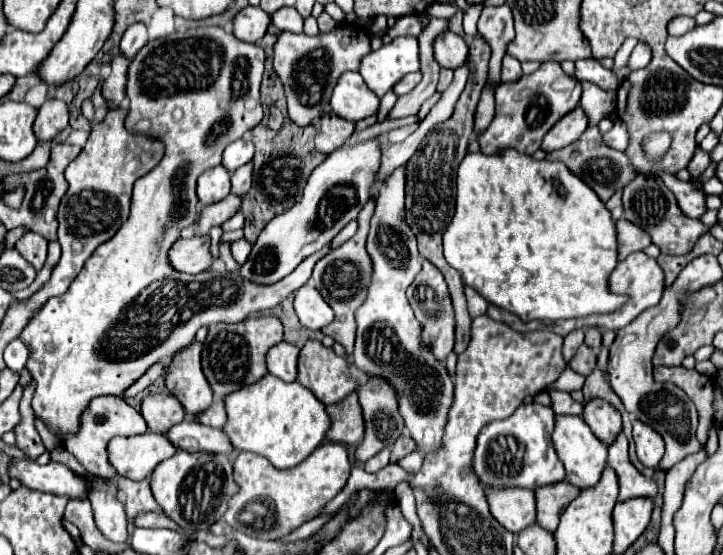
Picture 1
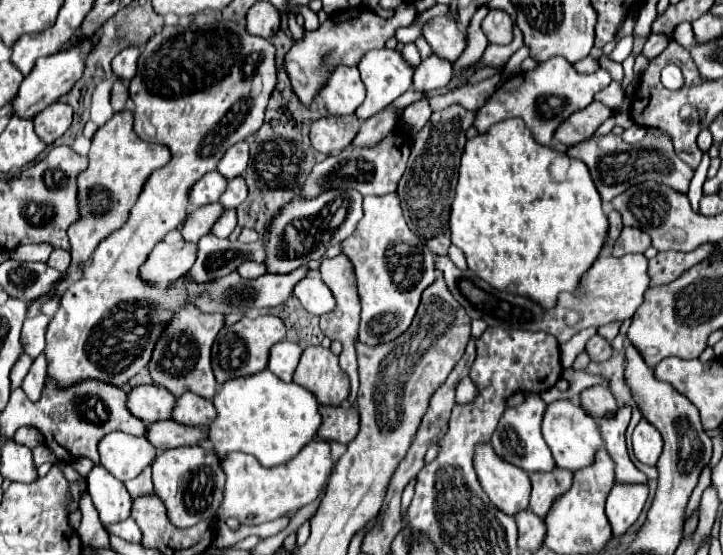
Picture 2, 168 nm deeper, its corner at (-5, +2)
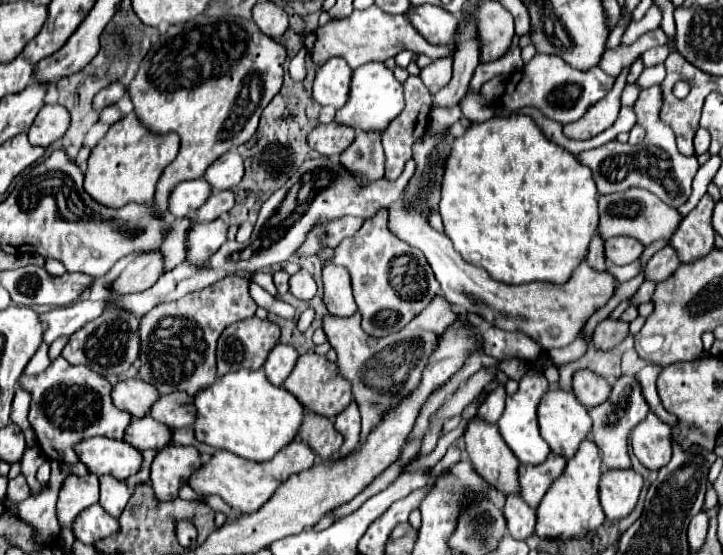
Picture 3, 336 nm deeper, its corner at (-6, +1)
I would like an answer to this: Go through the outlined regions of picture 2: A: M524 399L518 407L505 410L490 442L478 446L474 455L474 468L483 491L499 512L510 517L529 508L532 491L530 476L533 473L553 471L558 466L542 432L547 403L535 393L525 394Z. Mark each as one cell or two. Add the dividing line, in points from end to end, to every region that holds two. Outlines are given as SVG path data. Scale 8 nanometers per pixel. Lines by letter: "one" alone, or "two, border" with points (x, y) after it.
A: two, border (490, 442), (492, 449), (501, 458), (518, 466), (530, 475)

